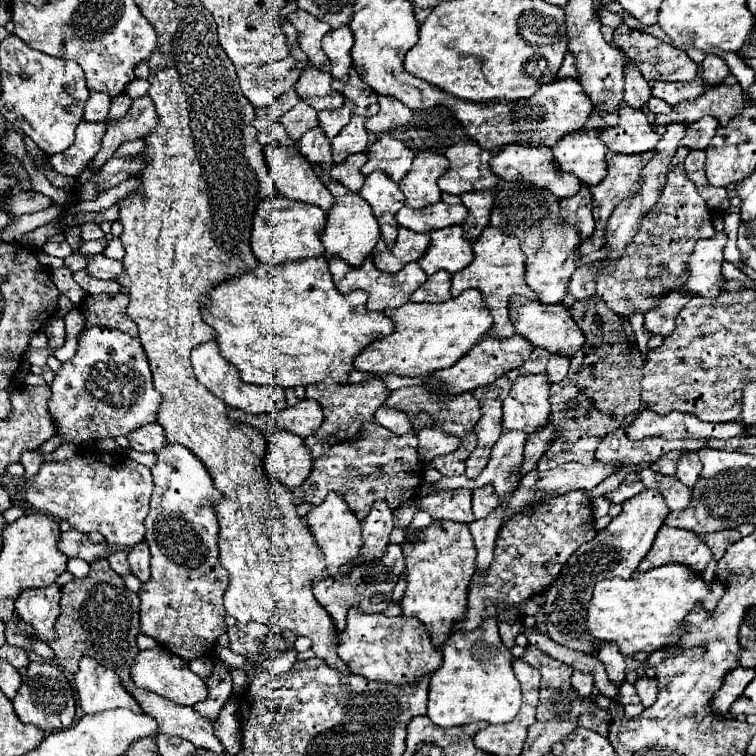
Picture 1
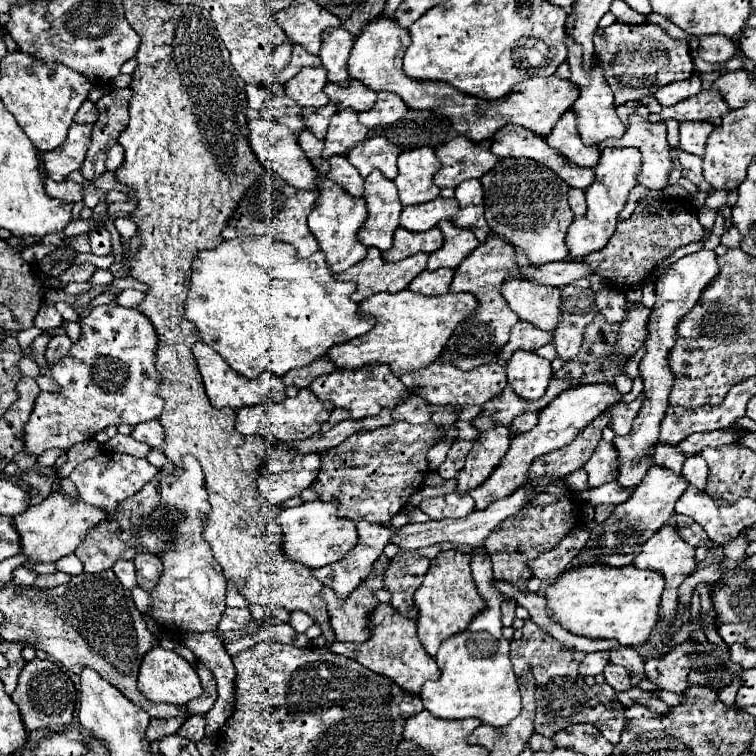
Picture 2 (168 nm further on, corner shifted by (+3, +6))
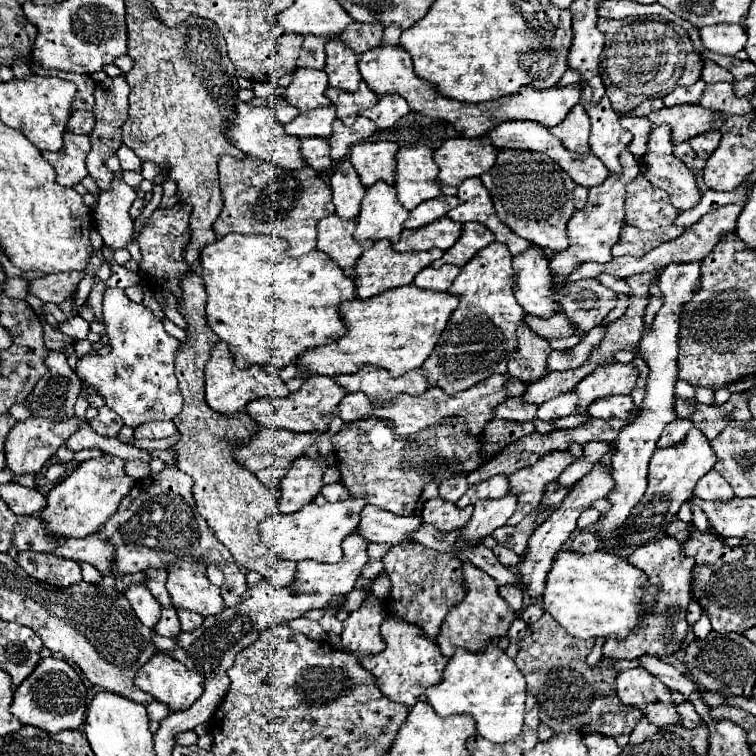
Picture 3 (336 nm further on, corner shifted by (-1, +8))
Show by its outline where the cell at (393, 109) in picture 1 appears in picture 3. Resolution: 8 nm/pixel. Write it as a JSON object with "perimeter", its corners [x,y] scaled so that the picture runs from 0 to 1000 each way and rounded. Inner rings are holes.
{"perimeter":[[[508,124],[503,127],[503,135],[497,140],[487,146],[476,146],[476,153],[489,156],[500,169],[516,169],[540,148],[542,148],[540,135],[532,127]]]}

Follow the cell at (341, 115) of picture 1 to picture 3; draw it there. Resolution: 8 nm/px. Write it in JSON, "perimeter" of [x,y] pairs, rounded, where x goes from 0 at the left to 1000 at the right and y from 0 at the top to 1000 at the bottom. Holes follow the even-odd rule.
{"perimeter":[[[437,138],[431,143],[415,143],[415,146],[394,151],[376,169],[381,177],[394,180],[394,183],[405,183],[405,180],[434,183],[439,177],[442,156],[444,156],[444,140]]]}

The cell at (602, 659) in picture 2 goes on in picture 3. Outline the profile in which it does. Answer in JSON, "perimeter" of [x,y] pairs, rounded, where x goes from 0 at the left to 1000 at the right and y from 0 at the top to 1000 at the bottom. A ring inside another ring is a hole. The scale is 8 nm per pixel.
{"perimeter":[[[876,709],[852,722],[844,722],[831,735],[831,743],[841,751],[849,751],[865,772],[876,772],[876,783],[868,791],[868,807],[862,810],[862,817],[857,817],[857,828],[852,828],[847,839],[833,839],[825,849],[815,849],[812,844],[804,844],[799,849],[796,865],[810,873],[839,873],[852,865],[870,868],[870,870],[892,865],[902,854],[905,841],[913,831],[907,823],[907,804],[915,794],[918,738],[910,738],[902,733],[902,720],[892,709]]]}

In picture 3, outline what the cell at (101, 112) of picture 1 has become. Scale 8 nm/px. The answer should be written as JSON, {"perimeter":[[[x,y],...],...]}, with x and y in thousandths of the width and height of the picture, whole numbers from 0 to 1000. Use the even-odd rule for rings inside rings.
{"perimeter":[[[101,146],[90,159],[90,172],[98,177],[119,177],[127,164],[127,153],[122,146]]]}

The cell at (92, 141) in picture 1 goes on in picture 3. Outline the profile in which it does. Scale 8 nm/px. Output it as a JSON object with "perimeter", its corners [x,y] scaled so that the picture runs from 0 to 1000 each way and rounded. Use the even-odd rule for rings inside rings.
{"perimeter":[[[85,177],[85,193],[77,201],[56,201],[56,206],[71,220],[74,241],[82,246],[103,243],[114,230],[114,206],[119,201],[119,180],[116,177]]]}

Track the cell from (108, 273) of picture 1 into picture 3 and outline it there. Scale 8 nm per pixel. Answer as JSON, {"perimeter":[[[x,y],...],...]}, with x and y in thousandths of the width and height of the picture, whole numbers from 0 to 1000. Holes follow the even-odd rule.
{"perimeter":[[[95,357],[95,360],[77,360],[77,362],[63,362],[58,368],[48,368],[40,376],[40,386],[48,389],[56,399],[69,399],[69,402],[82,402],[90,397],[103,376],[108,373],[111,360]]]}

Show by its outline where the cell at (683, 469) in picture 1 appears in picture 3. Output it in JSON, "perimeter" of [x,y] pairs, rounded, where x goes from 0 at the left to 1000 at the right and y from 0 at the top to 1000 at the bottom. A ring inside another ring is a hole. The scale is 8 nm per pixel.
{"perimeter":[[[939,622],[931,632],[926,632],[918,653],[931,661],[955,661],[955,664],[960,664],[963,659],[971,659],[968,646],[947,622]]]}

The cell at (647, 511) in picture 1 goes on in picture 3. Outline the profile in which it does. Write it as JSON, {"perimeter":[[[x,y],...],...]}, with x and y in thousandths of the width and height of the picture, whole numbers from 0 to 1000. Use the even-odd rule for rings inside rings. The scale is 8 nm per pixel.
{"perimeter":[[[923,566],[913,569],[910,579],[905,582],[905,590],[870,593],[860,608],[854,653],[836,672],[828,693],[823,693],[817,698],[820,722],[825,728],[836,728],[836,725],[844,725],[844,722],[865,714],[865,712],[878,709],[878,698],[892,688],[897,672],[915,656],[918,643],[926,635],[926,630],[931,630],[937,622],[942,622],[944,611],[947,611],[947,603],[942,601],[937,579]]]}

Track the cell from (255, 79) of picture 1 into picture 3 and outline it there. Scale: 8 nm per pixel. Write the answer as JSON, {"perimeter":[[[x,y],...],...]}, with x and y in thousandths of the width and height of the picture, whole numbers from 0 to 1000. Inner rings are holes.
{"perimeter":[[[405,48],[397,74],[394,74],[394,90],[418,90],[429,93],[431,85],[431,71],[429,71],[429,50],[413,50]]]}

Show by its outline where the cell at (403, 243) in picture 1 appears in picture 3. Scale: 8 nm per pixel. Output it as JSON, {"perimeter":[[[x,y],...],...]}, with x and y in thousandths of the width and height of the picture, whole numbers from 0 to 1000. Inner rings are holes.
{"perimeter":[[[593,286],[579,288],[577,294],[550,302],[550,304],[534,304],[529,317],[519,325],[524,333],[537,333],[537,331],[569,331],[569,328],[582,328],[593,331],[603,323],[608,315],[611,296],[598,294]]]}

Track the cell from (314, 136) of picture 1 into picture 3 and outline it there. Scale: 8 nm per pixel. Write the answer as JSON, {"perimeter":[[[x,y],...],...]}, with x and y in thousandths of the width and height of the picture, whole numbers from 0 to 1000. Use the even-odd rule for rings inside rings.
{"perimeter":[[[399,183],[397,201],[405,209],[405,217],[418,228],[434,228],[439,222],[439,209],[434,204],[437,193],[431,183]]]}

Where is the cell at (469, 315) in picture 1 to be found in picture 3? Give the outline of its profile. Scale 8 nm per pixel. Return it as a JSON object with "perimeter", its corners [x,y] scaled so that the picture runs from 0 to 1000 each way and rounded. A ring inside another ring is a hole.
{"perimeter":[[[548,376],[511,384],[487,397],[460,397],[450,405],[450,415],[460,429],[460,442],[439,455],[407,463],[394,474],[397,489],[423,497],[468,495],[479,481],[511,487],[519,497],[534,497],[561,481],[574,463],[585,437],[590,434],[598,413],[606,407],[608,392],[595,386],[556,384]]]}

